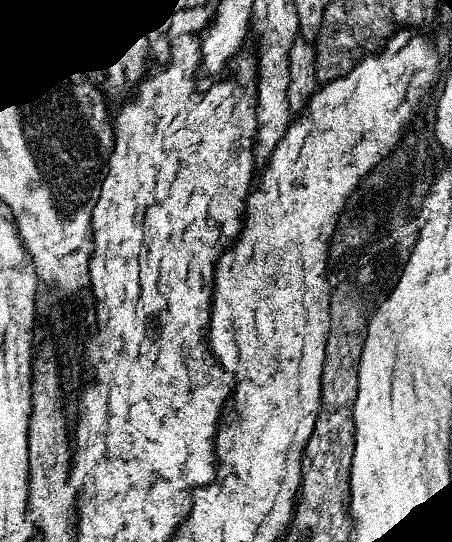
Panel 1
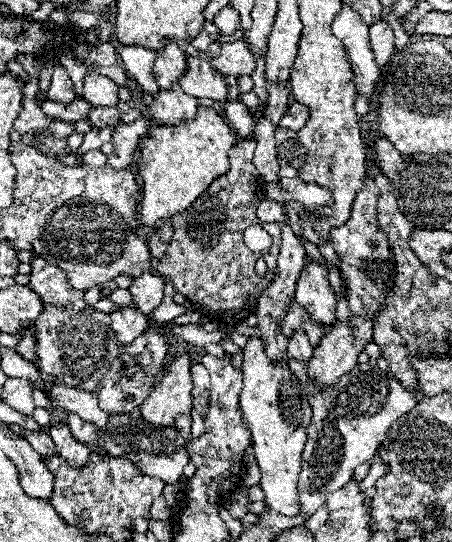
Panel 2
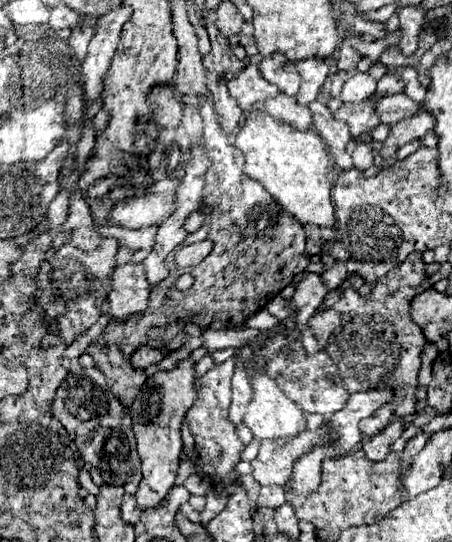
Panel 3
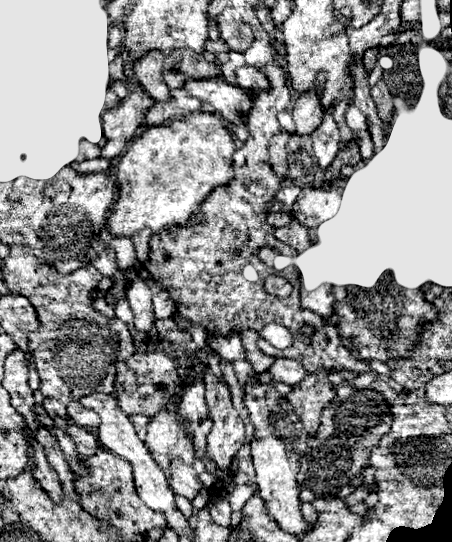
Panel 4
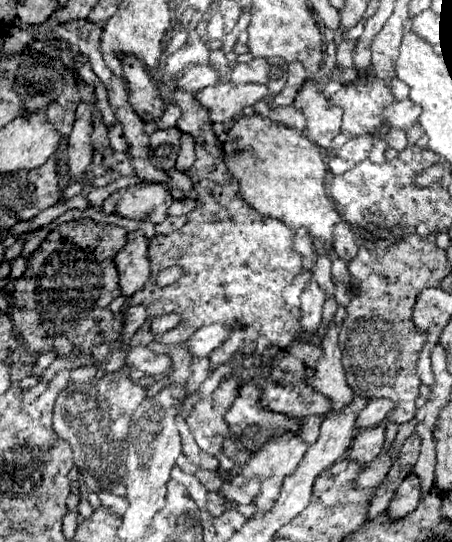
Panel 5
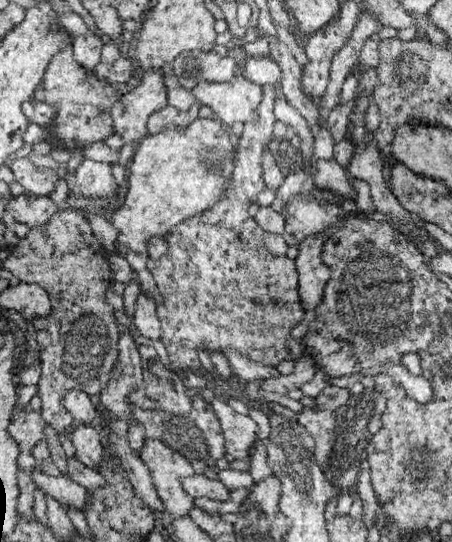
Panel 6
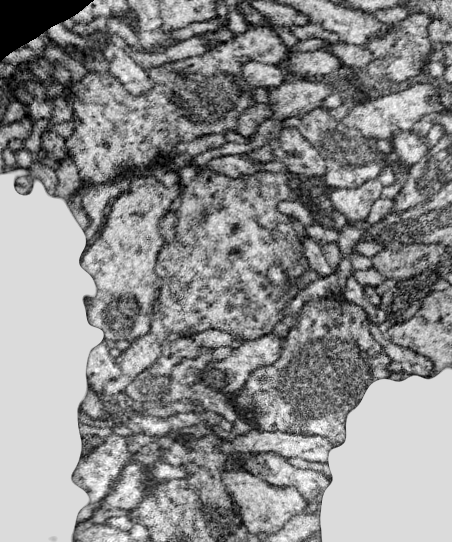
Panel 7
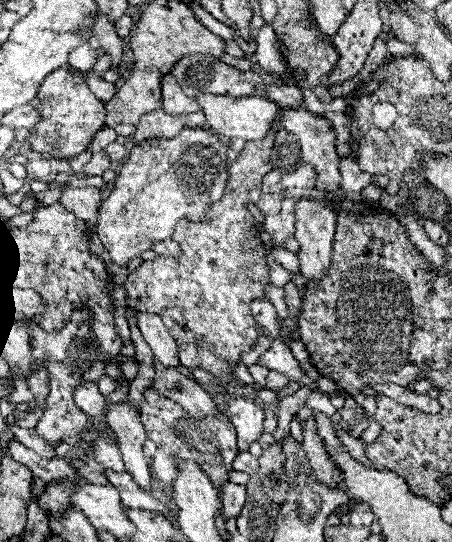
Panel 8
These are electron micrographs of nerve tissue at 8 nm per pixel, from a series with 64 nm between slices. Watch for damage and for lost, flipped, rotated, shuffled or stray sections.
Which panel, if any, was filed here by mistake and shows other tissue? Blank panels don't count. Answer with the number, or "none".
1

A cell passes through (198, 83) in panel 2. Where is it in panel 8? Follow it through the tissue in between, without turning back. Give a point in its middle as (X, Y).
(249, 118)

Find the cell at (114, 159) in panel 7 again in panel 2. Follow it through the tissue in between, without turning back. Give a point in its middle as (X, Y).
(74, 345)

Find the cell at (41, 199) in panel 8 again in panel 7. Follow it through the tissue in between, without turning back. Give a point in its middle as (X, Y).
(69, 182)

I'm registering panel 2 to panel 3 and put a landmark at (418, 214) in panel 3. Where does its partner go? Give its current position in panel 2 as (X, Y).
(27, 208)

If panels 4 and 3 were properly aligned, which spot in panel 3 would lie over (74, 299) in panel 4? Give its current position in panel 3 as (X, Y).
(370, 296)

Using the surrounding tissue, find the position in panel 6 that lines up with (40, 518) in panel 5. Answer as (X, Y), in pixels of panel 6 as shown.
(399, 510)

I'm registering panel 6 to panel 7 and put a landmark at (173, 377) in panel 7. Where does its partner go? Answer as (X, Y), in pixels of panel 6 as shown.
(288, 183)

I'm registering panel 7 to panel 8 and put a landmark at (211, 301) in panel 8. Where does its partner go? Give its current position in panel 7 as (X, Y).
(243, 236)

